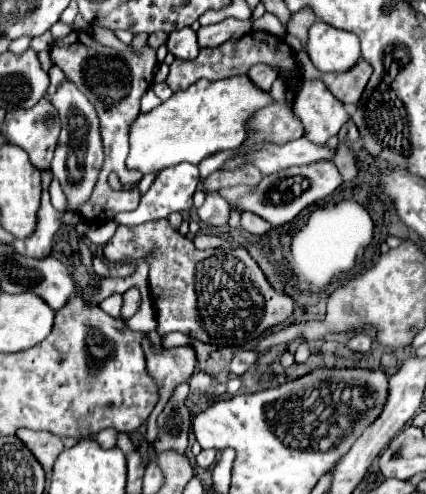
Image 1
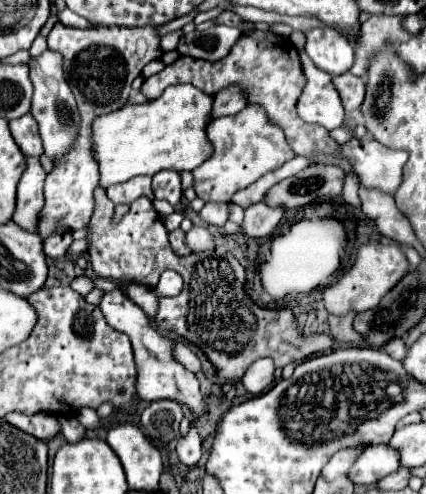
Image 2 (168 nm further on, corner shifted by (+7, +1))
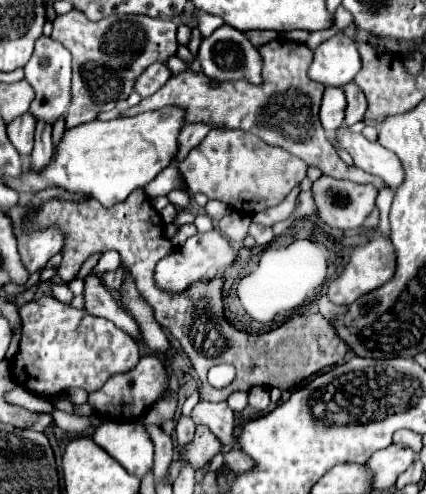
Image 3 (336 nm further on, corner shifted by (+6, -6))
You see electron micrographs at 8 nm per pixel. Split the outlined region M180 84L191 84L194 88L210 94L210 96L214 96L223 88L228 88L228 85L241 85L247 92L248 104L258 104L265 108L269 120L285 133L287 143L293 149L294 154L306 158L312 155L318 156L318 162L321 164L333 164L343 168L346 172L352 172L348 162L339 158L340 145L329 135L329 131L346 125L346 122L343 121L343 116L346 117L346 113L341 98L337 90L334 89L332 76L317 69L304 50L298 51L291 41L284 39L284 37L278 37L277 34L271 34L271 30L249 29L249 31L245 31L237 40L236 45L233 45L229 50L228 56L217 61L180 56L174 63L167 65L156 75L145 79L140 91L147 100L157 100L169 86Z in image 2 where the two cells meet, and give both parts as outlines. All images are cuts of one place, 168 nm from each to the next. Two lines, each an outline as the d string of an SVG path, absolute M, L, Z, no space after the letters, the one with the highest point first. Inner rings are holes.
M249 29L241 34L236 45L229 50L228 56L217 61L180 56L156 75L145 79L140 91L147 100L157 100L169 86L191 84L194 88L214 96L221 89L228 88L228 85L239 84L247 92L248 104L262 105L269 120L285 133L294 154L306 158L318 156L321 164L333 164L346 172L352 172L348 162L339 158L340 145L330 137L329 131L299 117L296 110L297 98L300 97L305 83L299 51L291 41L271 34L271 30Z
M304 50L299 51L300 63L305 76L305 85L297 98L296 110L301 120L320 125L332 131L345 126L344 108L337 90L334 89L332 76L315 67Z

